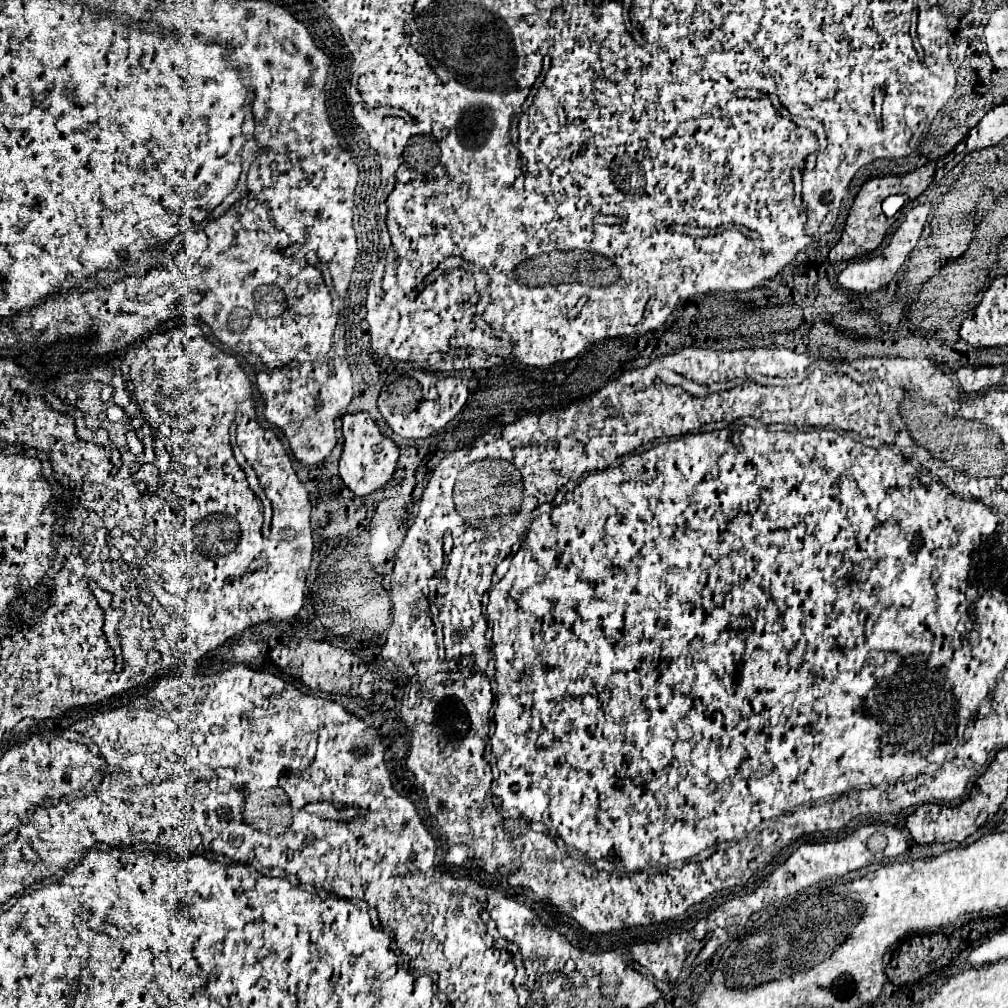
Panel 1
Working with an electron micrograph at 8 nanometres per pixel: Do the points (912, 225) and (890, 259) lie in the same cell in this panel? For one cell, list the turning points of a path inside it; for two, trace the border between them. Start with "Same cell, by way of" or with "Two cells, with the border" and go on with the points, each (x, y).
Same cell, by way of (895, 240)

